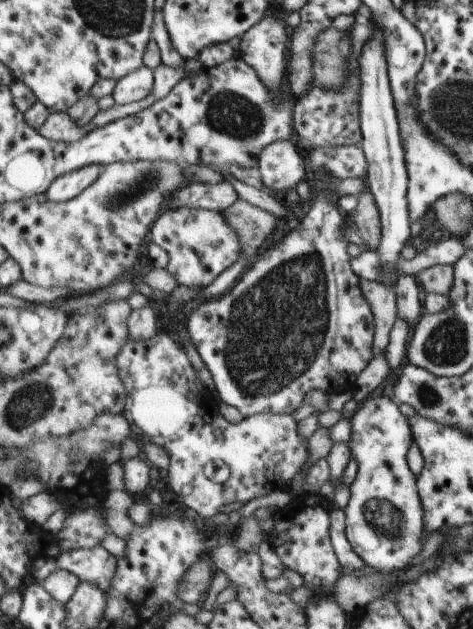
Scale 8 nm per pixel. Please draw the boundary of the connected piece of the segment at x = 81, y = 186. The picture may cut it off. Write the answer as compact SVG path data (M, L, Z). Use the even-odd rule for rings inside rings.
M91 165L60 176L47 191L48 200L65 202L78 197L83 191L86 191L93 183L98 181L103 171L104 167Z

